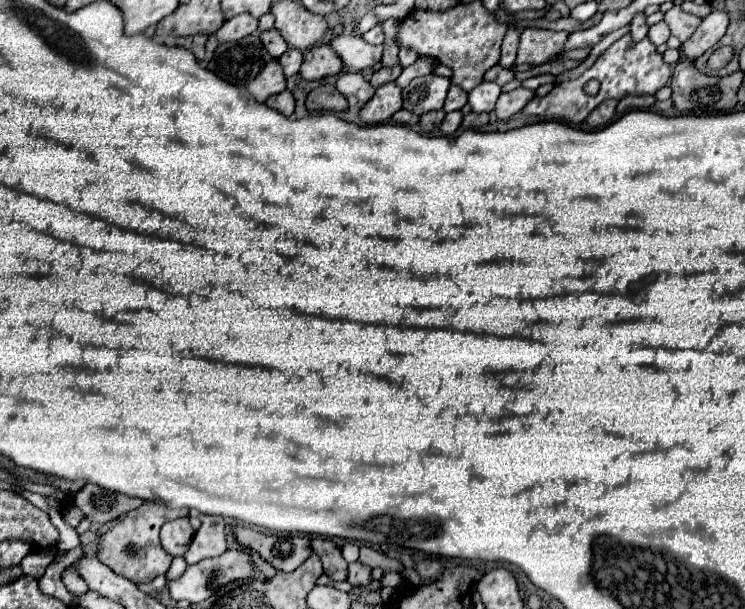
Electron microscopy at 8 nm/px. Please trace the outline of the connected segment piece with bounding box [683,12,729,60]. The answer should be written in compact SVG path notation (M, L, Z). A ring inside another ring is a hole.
M711 12L709 16L705 16L701 20L701 24L693 32L693 36L683 42L683 54L689 60L703 56L707 50L711 50L723 38L727 26L729 26L729 16L725 12Z

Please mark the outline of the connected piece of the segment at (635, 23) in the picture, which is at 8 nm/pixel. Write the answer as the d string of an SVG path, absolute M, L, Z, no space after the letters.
M639 13L633 18L630 24L630 33L633 38L633 42L639 42L645 37L647 37L649 27L646 24L645 14Z

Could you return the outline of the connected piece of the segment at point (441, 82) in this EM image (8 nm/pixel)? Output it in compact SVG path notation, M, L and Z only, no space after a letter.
M429 74L415 78L407 88L403 88L403 108L421 116L429 110L441 110L449 90L449 78Z

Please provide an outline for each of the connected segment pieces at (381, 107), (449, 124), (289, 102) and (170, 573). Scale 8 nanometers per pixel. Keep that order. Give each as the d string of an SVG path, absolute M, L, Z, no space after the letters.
M391 82L377 88L375 96L363 106L359 116L365 124L381 124L391 120L397 110L401 110L401 88Z
M459 110L447 114L445 120L443 120L443 124L441 124L441 132L443 132L445 136L451 136L451 134L461 126L461 120L463 120L463 114L461 114Z
M289 90L279 92L279 96L271 96L265 104L275 108L277 112L281 112L283 116L291 116L293 110L295 110L295 98L293 98L293 94Z
M179 556L179 558L173 558L173 564L171 564L171 568L167 570L167 580L171 582L171 580L177 580L177 578L181 578L183 576L183 572L185 572L185 568L187 568L187 562Z

